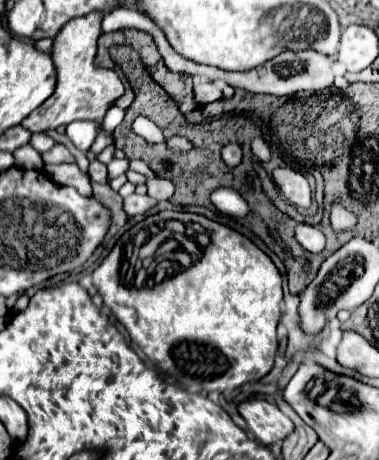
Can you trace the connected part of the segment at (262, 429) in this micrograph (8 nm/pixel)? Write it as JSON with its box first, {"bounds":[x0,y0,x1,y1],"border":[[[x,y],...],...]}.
{"bounds":[238,400,294,444],"border":[[[248,400],[238,406],[238,412],[248,424],[248,430],[260,440],[262,444],[274,444],[282,442],[292,430],[294,422],[282,414],[282,410],[276,404],[270,404],[266,400]]]}

